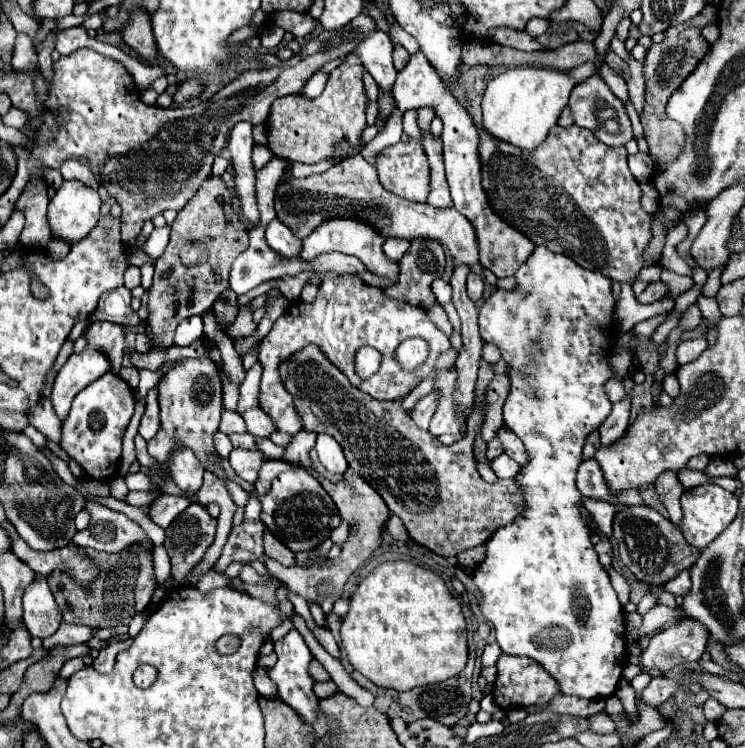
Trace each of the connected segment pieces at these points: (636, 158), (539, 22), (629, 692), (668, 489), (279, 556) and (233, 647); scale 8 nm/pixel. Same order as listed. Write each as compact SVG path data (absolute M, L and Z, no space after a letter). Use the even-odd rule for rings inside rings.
M642 152L628 156L628 167L639 183L648 181L655 170L654 162L650 156Z
M532 18L528 24L526 24L526 32L532 36L532 38L538 38L538 36L542 36L546 30L548 30L548 20L544 20L544 18Z
M623 677L621 678L615 695L620 699L625 712L634 720L634 724L640 720L640 714L638 712L635 703L635 691L631 684L627 682Z
M666 472L666 474L662 474L654 482L654 488L656 488L658 498L666 506L666 510L670 514L670 520L678 526L680 524L680 518L682 518L682 510L680 510L680 502L678 500L680 500L680 496L684 492L682 484L678 482L678 476L674 472Z
M268 530L268 540L264 540L264 548L268 548L266 556L278 560L282 566L292 566L294 564L294 552L284 546L270 530Z
M224 635L216 642L216 648L221 654L229 655L236 652L240 642L240 638L227 638Z

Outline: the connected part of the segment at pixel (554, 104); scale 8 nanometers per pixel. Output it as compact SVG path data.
M586 62L570 72L554 72L548 68L534 68L534 66L522 66L522 68L510 68L508 72L494 78L482 98L482 126L486 134L514 144L518 148L534 150L538 148L546 136L548 130L558 122L560 112L568 104L568 96L576 82L586 80L596 72L594 62Z

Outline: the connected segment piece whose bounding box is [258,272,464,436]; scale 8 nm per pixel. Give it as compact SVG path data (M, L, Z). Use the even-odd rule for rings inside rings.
M326 272L322 274L322 284L318 286L318 294L312 302L302 302L294 300L286 312L274 322L272 330L266 334L266 338L260 342L258 350L258 360L264 366L262 380L260 380L260 408L272 418L274 426L282 432L288 434L298 434L302 430L302 420L294 408L294 398L288 394L280 380L278 366L288 360L292 354L302 350L308 344L316 344L326 358L346 374L346 378L356 386L358 390L370 394L376 400L394 400L402 394L408 394L416 384L426 378L428 374L436 376L436 386L434 390L440 392L440 404L438 410L432 418L430 424L430 434L440 436L440 434L458 434L464 428L464 420L452 410L452 390L456 386L456 370L436 370L436 358L450 348L448 336L436 328L426 312L420 306L410 306L402 300L394 300L382 292L382 288L368 286L362 282L358 276L348 276L348 274L334 274ZM406 338L422 338L428 342L428 358L424 364L420 364L416 370L406 372L400 368L398 360L394 358L396 348L400 342ZM356 346L374 346L382 354L380 370L372 374L370 378L362 380L356 370L354 370L354 356L356 356Z

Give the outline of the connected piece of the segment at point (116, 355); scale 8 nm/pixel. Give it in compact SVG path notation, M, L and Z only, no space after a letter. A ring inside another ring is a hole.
M92 322L88 324L86 332L84 332L88 346L102 350L102 354L106 354L106 358L110 358L110 370L114 374L120 372L120 364L122 364L122 356L124 356L124 332L122 326L116 326L112 322Z

